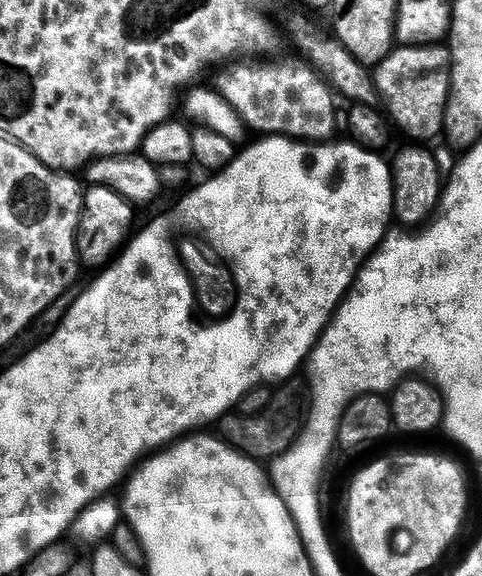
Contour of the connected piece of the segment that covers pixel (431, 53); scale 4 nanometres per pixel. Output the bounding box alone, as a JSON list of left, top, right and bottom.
[375,45,453,141]

